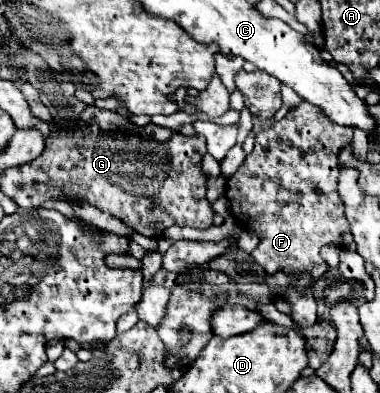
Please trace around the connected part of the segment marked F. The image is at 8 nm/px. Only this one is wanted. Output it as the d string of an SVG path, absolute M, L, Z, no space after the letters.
M304 101L298 107L290 109L282 121L278 121L272 129L256 135L256 145L250 155L246 155L244 163L226 183L226 197L230 201L230 211L236 223L258 235L260 245L250 253L266 273L274 275L276 271L284 271L288 275L310 273L312 281L306 289L298 289L296 285L284 287L284 301L290 305L290 317L296 327L304 329L316 323L316 299L312 295L312 285L323 277L329 266L320 259L320 247L326 243L350 245L350 225L344 215L344 203L338 193L338 153L344 145L352 141L352 129L334 123L320 107Z

